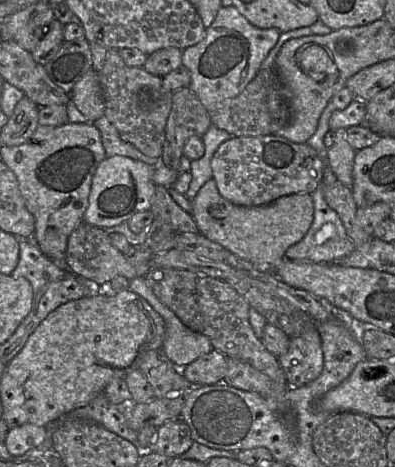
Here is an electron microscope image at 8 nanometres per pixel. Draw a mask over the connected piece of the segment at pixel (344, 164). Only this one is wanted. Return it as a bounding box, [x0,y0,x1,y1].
[327,128,356,188]

